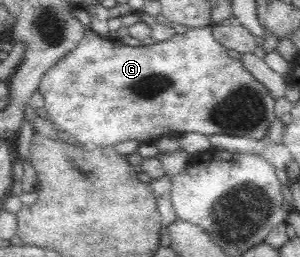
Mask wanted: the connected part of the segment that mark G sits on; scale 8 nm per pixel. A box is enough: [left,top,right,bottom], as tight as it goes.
[38,25,276,147]

